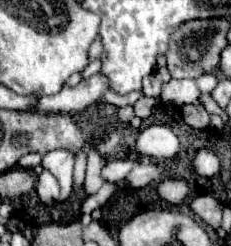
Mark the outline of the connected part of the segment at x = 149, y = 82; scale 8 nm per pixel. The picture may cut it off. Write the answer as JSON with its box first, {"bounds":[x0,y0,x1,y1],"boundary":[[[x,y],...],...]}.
{"bounds":[143,75,161,97],"boundary":[[[153,75],[145,77],[145,81],[143,81],[143,93],[147,97],[159,97],[161,95],[161,83]]]}

